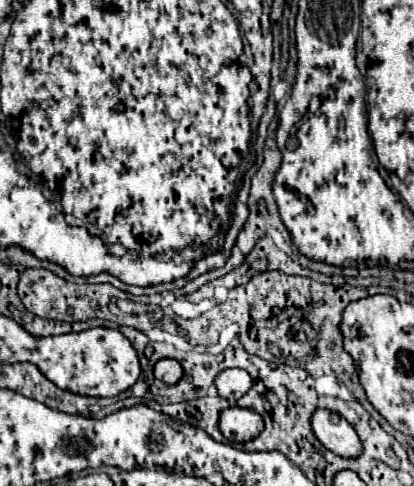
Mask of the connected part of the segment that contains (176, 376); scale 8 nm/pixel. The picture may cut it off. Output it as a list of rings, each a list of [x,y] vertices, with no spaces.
[[[175,359],[157,361],[153,371],[155,371],[155,377],[161,379],[163,383],[167,383],[167,385],[175,385],[183,377],[183,367]]]

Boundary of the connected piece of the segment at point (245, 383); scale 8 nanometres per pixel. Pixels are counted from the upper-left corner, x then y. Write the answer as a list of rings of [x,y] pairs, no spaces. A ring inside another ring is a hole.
[[[225,369],[217,375],[215,385],[219,395],[231,405],[251,389],[251,375],[245,369]]]

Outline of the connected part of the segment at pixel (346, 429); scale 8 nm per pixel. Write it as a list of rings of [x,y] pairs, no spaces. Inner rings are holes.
[[[317,409],[311,417],[311,427],[323,447],[333,451],[335,455],[357,457],[363,451],[361,441],[347,419],[329,409]]]

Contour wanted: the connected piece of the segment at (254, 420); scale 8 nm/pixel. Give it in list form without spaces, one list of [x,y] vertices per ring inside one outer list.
[[[227,407],[219,415],[219,429],[231,443],[245,443],[263,429],[263,419],[253,409]]]

